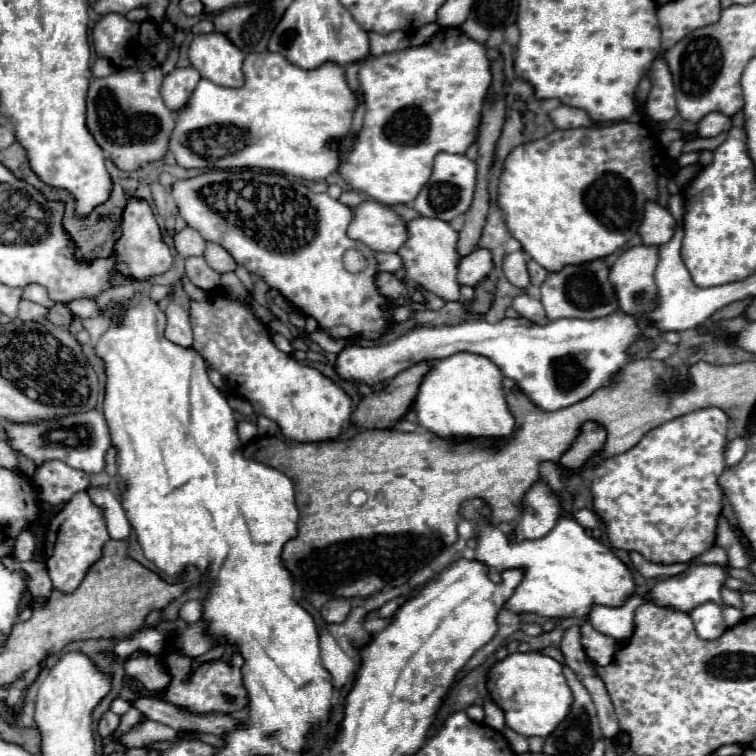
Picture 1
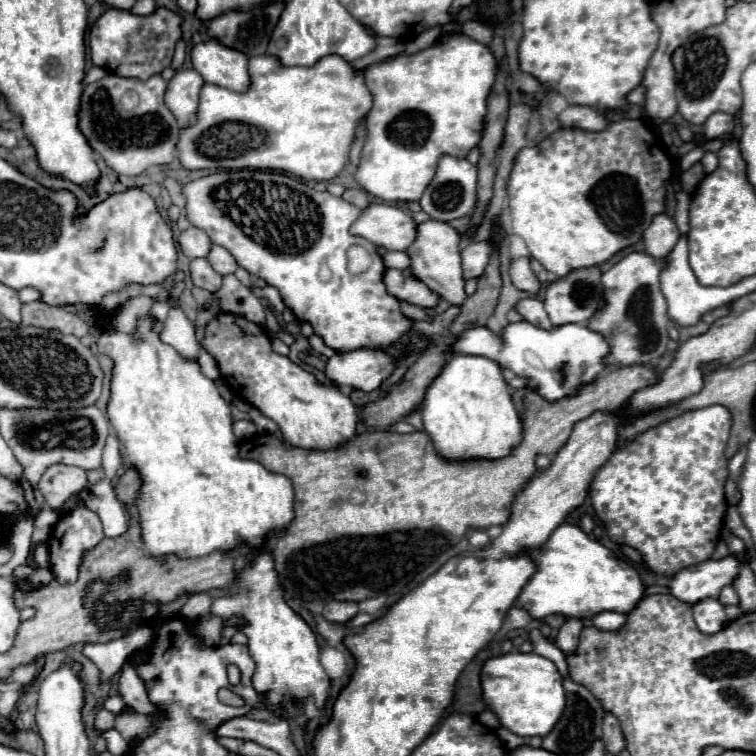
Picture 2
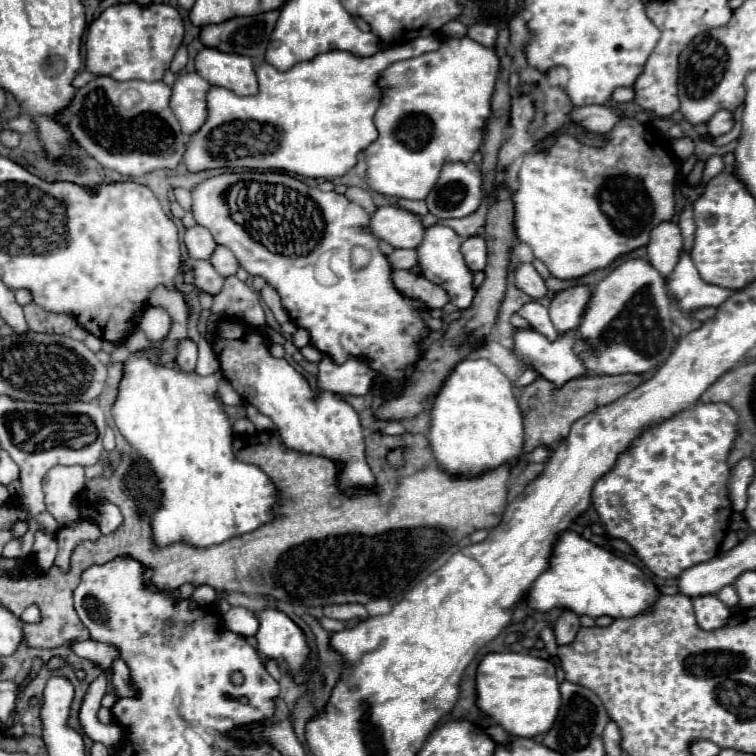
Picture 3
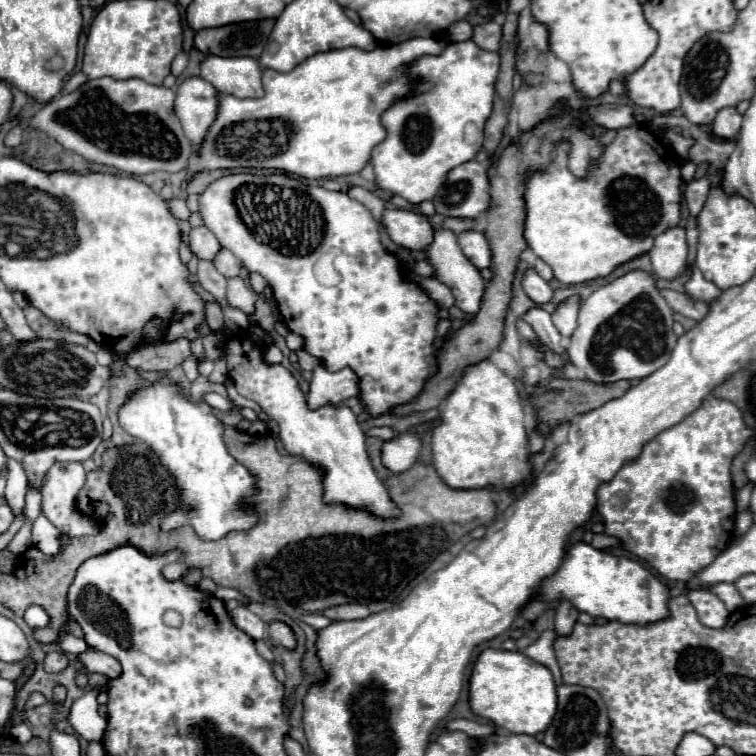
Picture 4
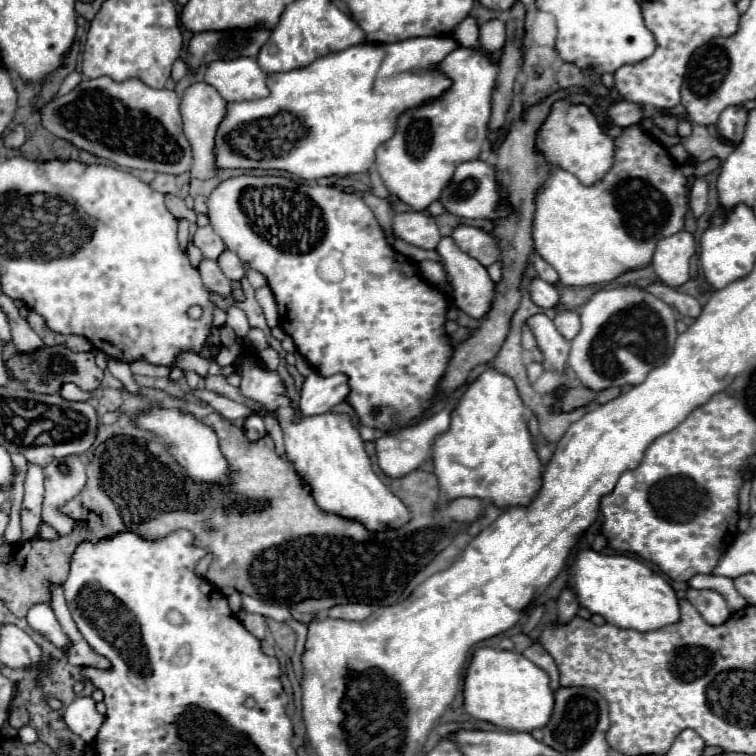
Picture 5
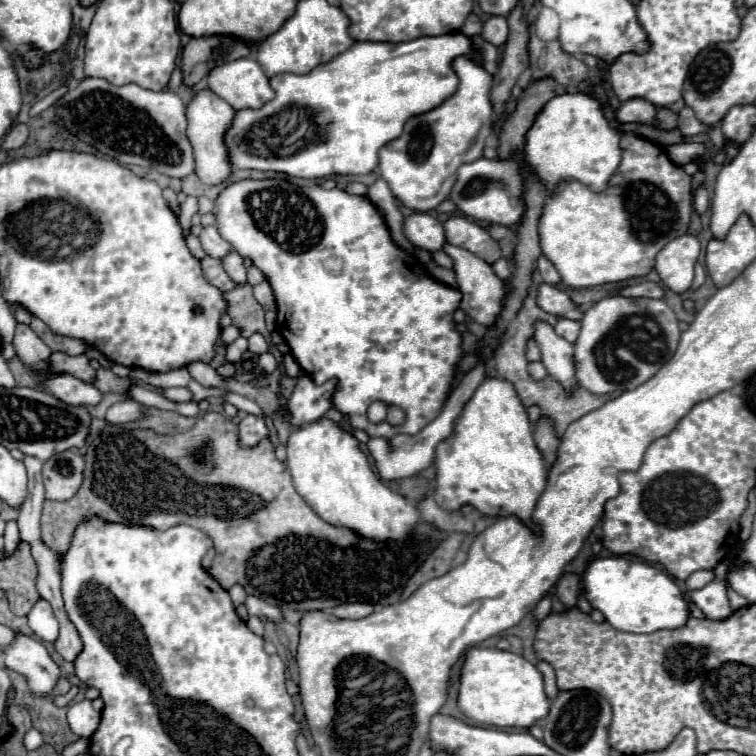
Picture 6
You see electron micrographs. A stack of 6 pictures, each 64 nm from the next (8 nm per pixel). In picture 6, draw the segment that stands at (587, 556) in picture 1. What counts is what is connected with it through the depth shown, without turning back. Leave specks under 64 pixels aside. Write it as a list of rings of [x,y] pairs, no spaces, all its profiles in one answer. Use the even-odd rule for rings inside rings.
[[[622,556],[594,560],[584,572],[584,592],[592,608],[598,608],[622,632],[674,630],[686,626],[690,618],[690,604],[670,574]]]

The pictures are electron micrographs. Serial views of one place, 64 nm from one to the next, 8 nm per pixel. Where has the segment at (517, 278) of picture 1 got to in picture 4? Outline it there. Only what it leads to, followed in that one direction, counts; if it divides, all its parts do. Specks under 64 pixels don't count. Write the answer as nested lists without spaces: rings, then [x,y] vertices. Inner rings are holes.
[[[528,270],[526,272],[526,276],[524,276],[524,280],[522,280],[522,288],[524,288],[524,292],[536,302],[536,304],[548,304],[550,300],[552,300],[552,296],[554,296],[554,292],[552,292],[552,288],[550,288],[550,284],[546,282],[546,280],[542,280],[538,274],[536,274],[536,270]]]

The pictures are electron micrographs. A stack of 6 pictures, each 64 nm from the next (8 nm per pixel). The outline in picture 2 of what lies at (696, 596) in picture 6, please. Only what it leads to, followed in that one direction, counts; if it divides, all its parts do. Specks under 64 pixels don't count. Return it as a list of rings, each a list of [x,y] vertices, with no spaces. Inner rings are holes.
[[[704,598],[704,600],[696,602],[692,606],[692,612],[694,612],[694,620],[696,620],[698,630],[704,634],[720,632],[728,622],[726,610],[720,604],[720,600],[716,600],[716,598]]]

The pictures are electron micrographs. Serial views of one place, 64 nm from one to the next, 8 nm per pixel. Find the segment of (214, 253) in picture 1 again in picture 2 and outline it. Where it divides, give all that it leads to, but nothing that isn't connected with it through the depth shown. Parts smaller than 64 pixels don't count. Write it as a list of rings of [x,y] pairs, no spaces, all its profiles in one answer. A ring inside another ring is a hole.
[[[212,246],[212,252],[208,254],[208,262],[222,276],[234,274],[236,268],[238,268],[238,262],[234,260],[234,256],[226,248],[222,248],[222,246]]]

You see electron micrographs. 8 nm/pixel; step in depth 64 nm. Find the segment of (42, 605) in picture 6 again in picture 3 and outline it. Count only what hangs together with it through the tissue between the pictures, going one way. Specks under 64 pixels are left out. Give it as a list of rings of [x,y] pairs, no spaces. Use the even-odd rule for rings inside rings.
[[[32,604],[32,606],[28,606],[28,608],[22,612],[20,620],[22,620],[24,624],[38,624],[38,622],[42,622],[42,616],[40,616],[40,610]],[[74,640],[70,644],[72,652],[80,658],[86,658],[86,660],[92,660],[96,664],[100,664],[100,668],[106,672],[106,668],[110,666],[110,662],[114,658],[118,658],[118,652],[116,648],[112,646],[106,646],[106,644],[100,644],[100,642],[92,642],[92,640]]]

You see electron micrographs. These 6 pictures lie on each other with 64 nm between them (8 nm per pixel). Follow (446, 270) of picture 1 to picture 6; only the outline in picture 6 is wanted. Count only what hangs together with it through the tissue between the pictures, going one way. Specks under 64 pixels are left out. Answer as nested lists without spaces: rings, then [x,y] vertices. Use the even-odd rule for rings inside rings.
[[[452,244],[444,246],[444,252],[454,260],[454,272],[458,278],[458,288],[462,292],[462,302],[460,308],[478,324],[490,328],[496,324],[498,320],[498,312],[502,312],[504,308],[504,300],[506,300],[506,282],[500,280],[496,276],[496,272],[492,270],[492,266],[488,262],[484,262],[482,258],[474,256],[472,252],[464,250],[464,248],[456,248]]]

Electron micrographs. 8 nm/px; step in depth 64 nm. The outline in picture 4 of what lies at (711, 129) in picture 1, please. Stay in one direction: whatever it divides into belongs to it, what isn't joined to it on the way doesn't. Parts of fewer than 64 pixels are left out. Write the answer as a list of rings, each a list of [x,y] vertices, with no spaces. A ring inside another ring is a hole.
[[[722,108],[712,122],[712,132],[724,140],[736,140],[742,126],[742,114],[736,108]]]

